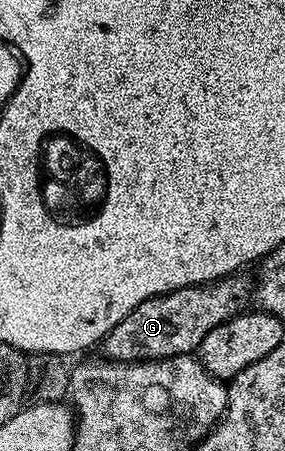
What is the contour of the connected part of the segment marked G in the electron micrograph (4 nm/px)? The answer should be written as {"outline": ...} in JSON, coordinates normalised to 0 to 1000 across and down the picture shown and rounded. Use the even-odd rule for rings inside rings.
{"outline":[[[832,603],[730,632],[667,632],[512,663],[372,743],[358,756],[361,787],[375,796],[442,805],[670,787],[691,778],[730,734],[867,681],[863,670],[888,650],[888,627],[849,610]]]}

